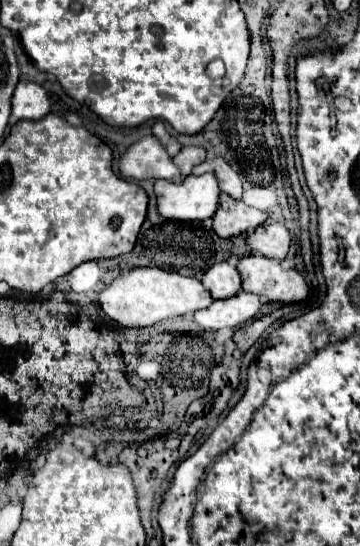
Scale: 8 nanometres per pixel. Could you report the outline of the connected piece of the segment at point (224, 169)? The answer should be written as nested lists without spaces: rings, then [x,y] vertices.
[[[213,157],[203,161],[201,165],[197,165],[197,169],[193,169],[195,175],[203,175],[203,173],[213,173],[219,181],[219,189],[227,195],[231,195],[233,199],[241,199],[241,179],[239,175],[231,169],[231,165],[221,159],[221,157]]]

